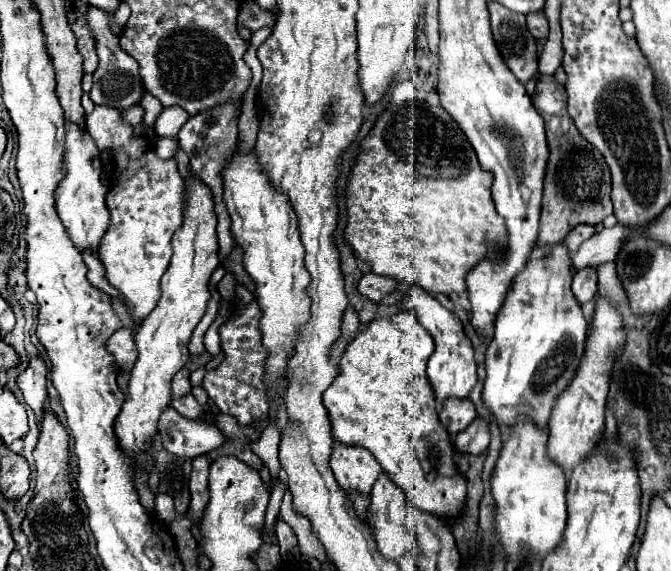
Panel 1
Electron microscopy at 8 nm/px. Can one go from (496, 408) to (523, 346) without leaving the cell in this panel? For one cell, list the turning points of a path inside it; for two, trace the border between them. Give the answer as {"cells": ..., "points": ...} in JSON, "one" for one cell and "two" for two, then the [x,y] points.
{"cells":"one","points":[[495,407],[504,392]]}

